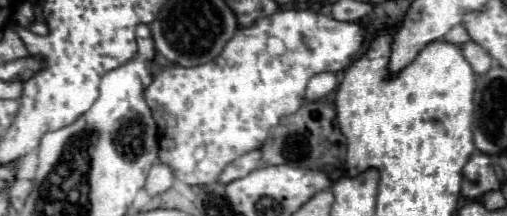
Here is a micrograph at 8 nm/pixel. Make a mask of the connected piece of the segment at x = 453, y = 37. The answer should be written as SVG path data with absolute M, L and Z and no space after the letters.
M458 24L458 26L454 26L454 28L444 36L444 40L454 42L454 44L464 44L464 42L468 42L468 40L470 40L470 36L468 36L468 32L466 32L464 24Z

